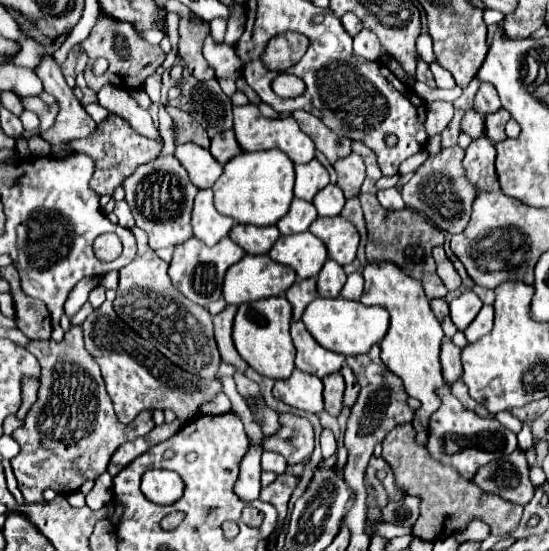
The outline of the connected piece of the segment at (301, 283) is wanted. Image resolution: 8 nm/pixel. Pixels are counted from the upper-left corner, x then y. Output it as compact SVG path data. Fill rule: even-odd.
M299 279L287 289L285 297L293 305L293 321L299 321L299 317L305 311L305 307L317 297L315 283L317 283L315 279Z

